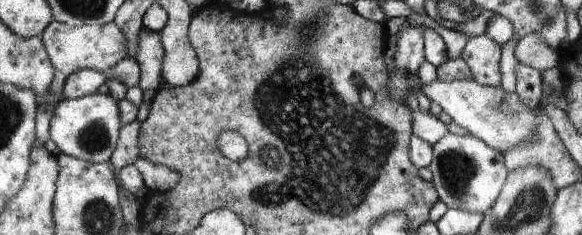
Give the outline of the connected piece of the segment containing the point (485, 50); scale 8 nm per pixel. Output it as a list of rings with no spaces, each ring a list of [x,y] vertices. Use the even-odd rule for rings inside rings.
[[[488,35],[470,36],[460,56],[469,66],[473,79],[481,86],[489,88],[501,86],[501,72],[499,72],[501,46]]]

